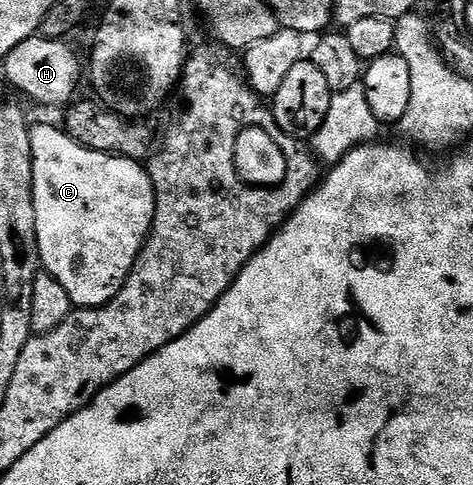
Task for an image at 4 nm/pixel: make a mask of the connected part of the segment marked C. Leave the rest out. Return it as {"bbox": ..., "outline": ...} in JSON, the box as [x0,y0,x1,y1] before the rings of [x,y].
{"bbox":[29,124,155,309],"outline":[[[32,124],[29,135],[29,147],[33,147],[33,211],[37,215],[39,263],[69,291],[72,306],[96,309],[118,295],[143,249],[155,218],[153,183],[140,162],[86,149],[55,125]]]}

